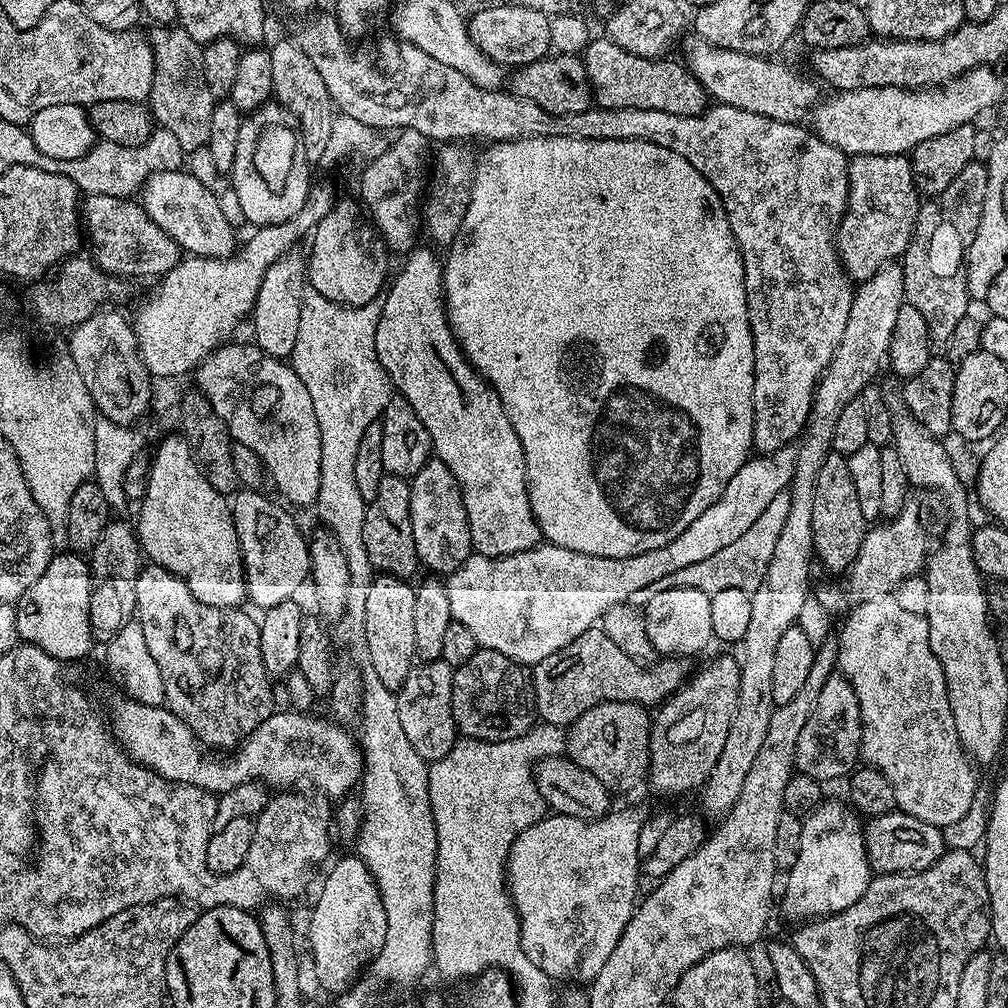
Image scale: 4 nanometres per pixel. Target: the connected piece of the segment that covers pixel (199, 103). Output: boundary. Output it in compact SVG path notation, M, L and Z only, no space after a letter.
M156 26L153 32L147 33L148 42L152 45L154 54L154 82L147 98L150 105L153 121L159 127L170 130L174 138L184 147L185 153L193 152L199 148L205 147L210 138L210 114L214 103L210 90L206 86L206 78L202 74L202 54L203 47L186 34L186 30L179 26Z

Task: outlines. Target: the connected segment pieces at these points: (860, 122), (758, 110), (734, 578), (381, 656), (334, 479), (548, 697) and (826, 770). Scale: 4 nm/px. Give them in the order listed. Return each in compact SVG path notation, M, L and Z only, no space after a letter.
M992 66L972 68L955 80L934 88L882 86L837 91L832 94L836 96L821 99L815 105L810 128L822 142L842 150L849 158L866 154L902 156L911 153L922 142L946 134L946 130L973 123L979 112L995 109L1005 99L1004 80L996 71Z
M699 38L685 39L683 63L692 71L694 78L708 92L709 97L717 104L729 104L738 110L750 110L750 114L762 114L778 122L800 124L813 111L817 103L816 88L800 72L795 72L788 64L779 64L776 58L752 56L748 52L736 52L734 49L717 48L708 40Z
M789 491L778 494L766 506L761 517L749 527L737 541L730 542L725 548L718 550L712 557L706 558L703 562L686 566L683 570L676 570L673 574L668 574L665 578L660 578L657 582L646 586L642 590L634 590L631 603L637 606L648 606L653 603L654 597L663 590L676 588L692 588L702 590L708 595L712 595L721 590L742 589L747 592L756 592L758 586L765 578L766 570L769 568L770 558L773 557L775 543L778 542L778 535L782 532L782 527L786 522L786 517L790 512Z
M387 574L377 575L366 594L366 650L370 650L370 663L378 674L378 682L383 682L394 693L400 691L417 659L414 646L415 597L416 589L407 579Z
M373 302L355 309L356 320L316 316L313 320L302 318L298 322L298 342L294 342L290 363L298 378L302 378L302 386L306 386L310 402L314 402L314 418L318 418L318 434L322 438L322 466L314 511L320 515L320 524L324 526L332 521L334 514L352 516L354 506L366 504L362 494L358 494L358 482L354 482L354 462L358 458L358 446L362 446L362 434L366 434L366 430L370 430L370 426L383 417L384 408L394 395L392 378L376 357L376 331L380 309L381 305Z
M597 626L586 630L581 636L574 638L570 646L566 646L561 652L550 654L550 658L542 658L542 662L538 662L531 669L536 715L545 724L570 726L579 716L586 714L586 710L602 702L630 702L645 706L659 706L669 696L680 691L686 680L683 670L672 660L675 659L662 658L651 666L645 666L641 661L630 658L626 650L618 650L618 646L614 646L611 638L604 633L603 627Z
M833 674L818 694L816 711L806 722L796 747L795 767L818 782L847 777L857 767L860 755L860 707L844 676Z

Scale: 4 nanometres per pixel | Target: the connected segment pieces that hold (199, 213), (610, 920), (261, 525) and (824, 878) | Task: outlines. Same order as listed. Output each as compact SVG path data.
M156 170L142 185L142 203L146 214L156 223L185 253L192 256L206 256L223 259L232 255L238 248L237 229L226 222L221 213L217 193L198 182L187 170L166 172Z
M622 808L613 809L596 821L550 814L516 836L508 853L506 879L512 904L519 916L522 950L554 980L562 978L570 980L566 982L589 983L613 954L618 938L629 924L638 903L643 828L644 814L640 809Z
M244 490L231 497L232 517L240 543L240 553L244 555L244 578L248 582L247 599L253 600L260 610L276 608L280 604L289 603L292 595L309 579L312 570L312 559L308 553L309 541L304 540L296 520L287 512L289 509L283 503L275 504L268 496L259 496L256 490Z
M821 802L803 817L798 862L787 869L788 881L784 884L784 912L793 916L796 922L834 916L854 906L854 902L858 902L866 890L870 869L862 820L847 803L844 804Z

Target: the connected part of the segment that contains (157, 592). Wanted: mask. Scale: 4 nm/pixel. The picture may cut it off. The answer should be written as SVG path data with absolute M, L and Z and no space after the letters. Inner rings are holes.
M149 563L141 567L135 619L140 621L150 655L154 662L158 662L158 670L162 670L164 704L168 711L190 726L197 740L208 750L235 749L255 728L262 726L277 707L272 697L274 680L268 675L266 662L262 662L257 617L240 611L244 610L239 607L215 608L206 606L206 602L198 602L198 598L190 594L187 582L162 566Z

